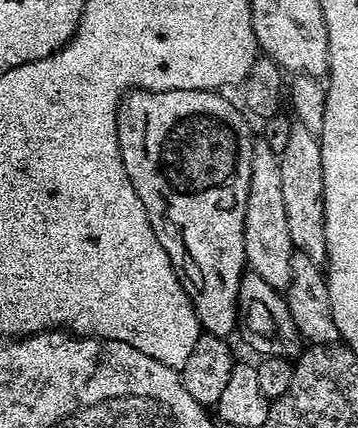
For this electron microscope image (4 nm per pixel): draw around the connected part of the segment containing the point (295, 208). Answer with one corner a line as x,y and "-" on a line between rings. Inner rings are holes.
292,125
289,132
289,141
285,147
285,152
279,155
281,164
281,193
285,199
285,217
289,223
289,240
292,247
298,253
309,256
318,264
326,263
327,245
325,244
325,204
323,203
323,193
325,192
325,176
321,168
321,148
316,131
306,130
303,125

